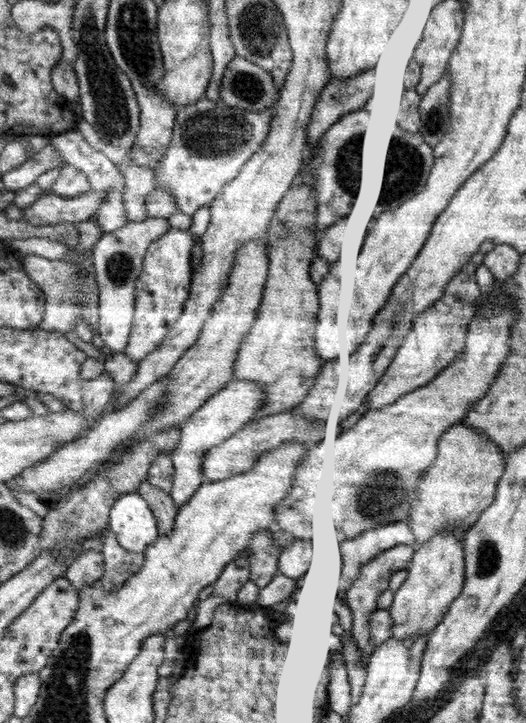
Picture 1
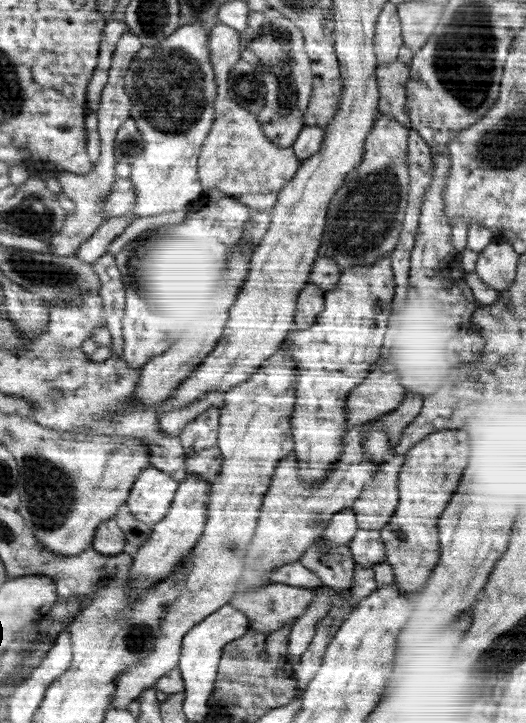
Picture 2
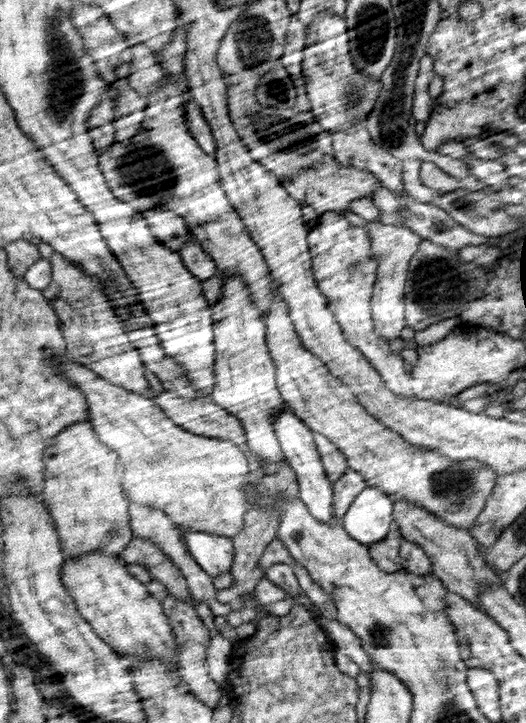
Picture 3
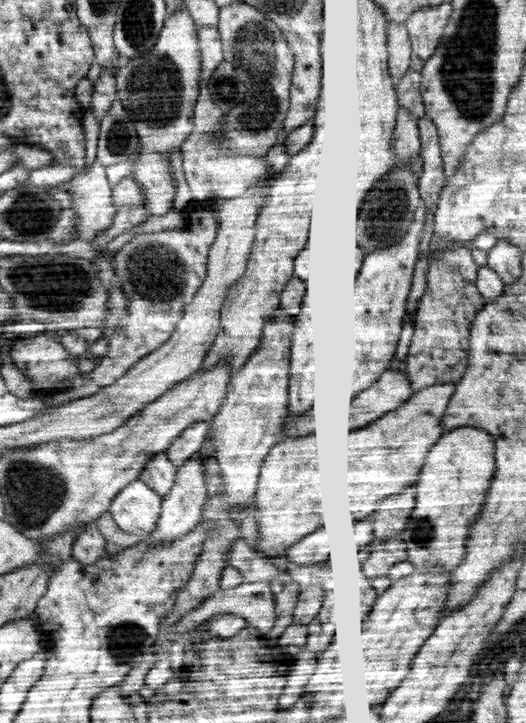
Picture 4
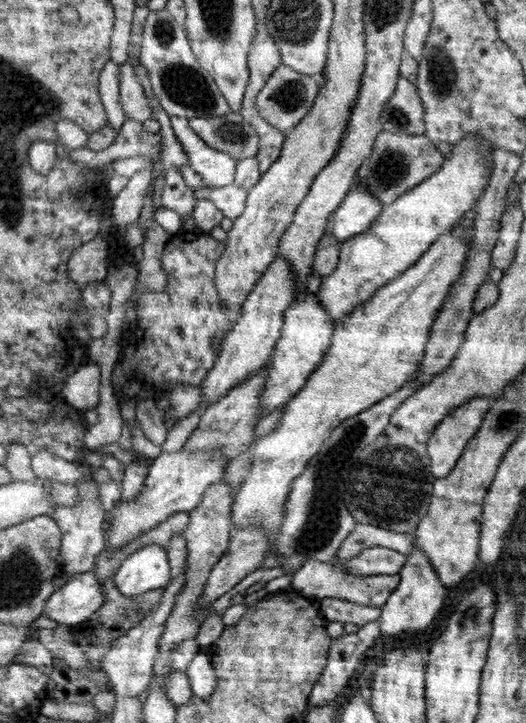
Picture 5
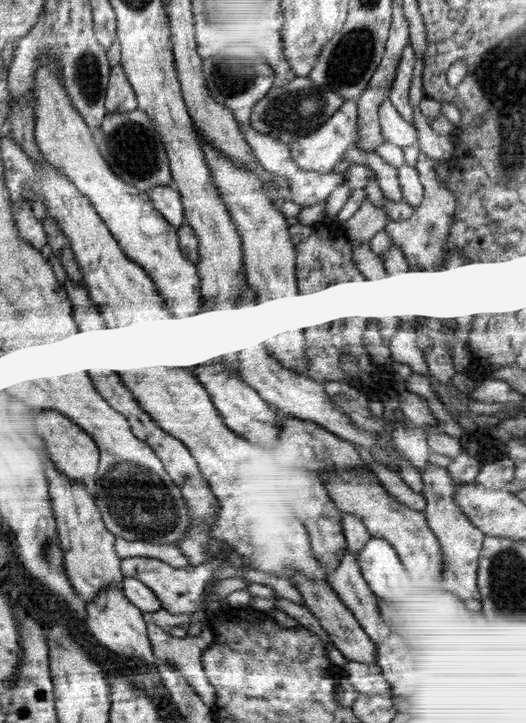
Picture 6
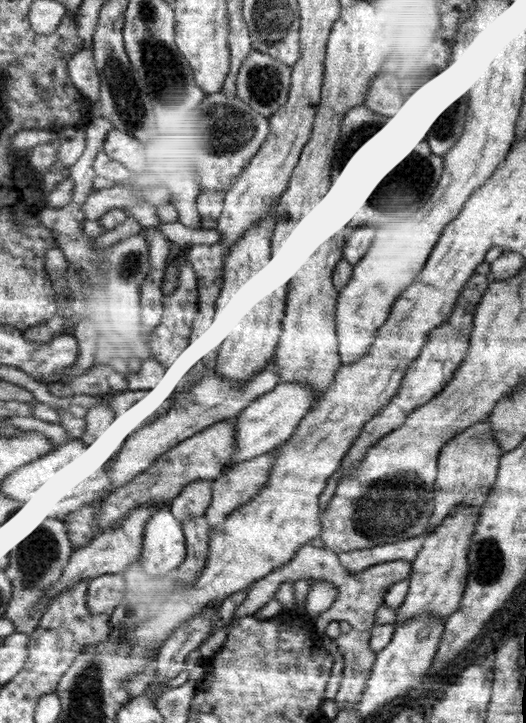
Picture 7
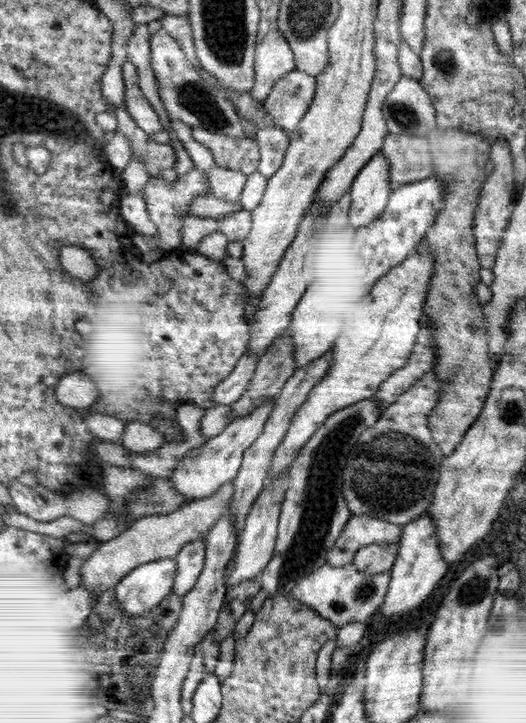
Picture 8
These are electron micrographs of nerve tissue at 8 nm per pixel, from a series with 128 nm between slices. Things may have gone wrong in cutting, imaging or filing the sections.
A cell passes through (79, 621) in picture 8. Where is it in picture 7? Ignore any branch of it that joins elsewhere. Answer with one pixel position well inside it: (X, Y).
(104, 593)

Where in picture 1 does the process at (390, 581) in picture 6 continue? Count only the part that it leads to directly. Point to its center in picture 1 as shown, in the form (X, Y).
(133, 522)

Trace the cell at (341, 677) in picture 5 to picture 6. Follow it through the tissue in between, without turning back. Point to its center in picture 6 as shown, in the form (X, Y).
(183, 654)

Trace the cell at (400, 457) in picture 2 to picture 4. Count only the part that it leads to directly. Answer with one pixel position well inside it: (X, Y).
(391, 517)

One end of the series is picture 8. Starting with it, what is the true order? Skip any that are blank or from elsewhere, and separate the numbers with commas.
8, 5, 6, 7, 1, 3, 4, 2

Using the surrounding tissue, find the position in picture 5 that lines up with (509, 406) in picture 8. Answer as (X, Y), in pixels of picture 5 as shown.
(504, 418)

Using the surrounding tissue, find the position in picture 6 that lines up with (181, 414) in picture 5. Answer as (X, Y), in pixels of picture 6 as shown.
(337, 418)

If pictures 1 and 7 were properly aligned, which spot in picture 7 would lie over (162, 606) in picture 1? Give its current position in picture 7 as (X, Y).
(182, 619)

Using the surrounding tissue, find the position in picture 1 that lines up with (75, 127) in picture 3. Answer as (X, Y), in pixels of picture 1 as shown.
(449, 128)

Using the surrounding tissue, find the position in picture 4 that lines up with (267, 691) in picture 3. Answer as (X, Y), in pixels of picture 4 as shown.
(253, 694)

